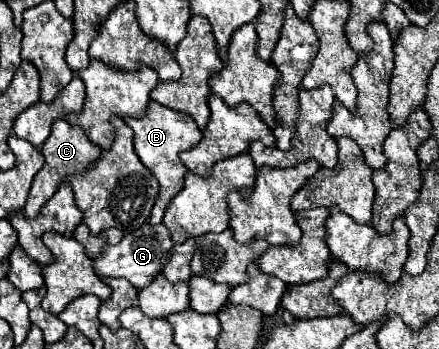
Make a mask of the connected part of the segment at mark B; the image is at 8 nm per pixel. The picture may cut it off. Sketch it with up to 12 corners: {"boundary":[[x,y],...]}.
{"boundary":[[150,101],[142,119],[124,119],[134,149],[160,183],[150,223],[162,223],[182,191],[180,153],[200,143],[190,115]]}

